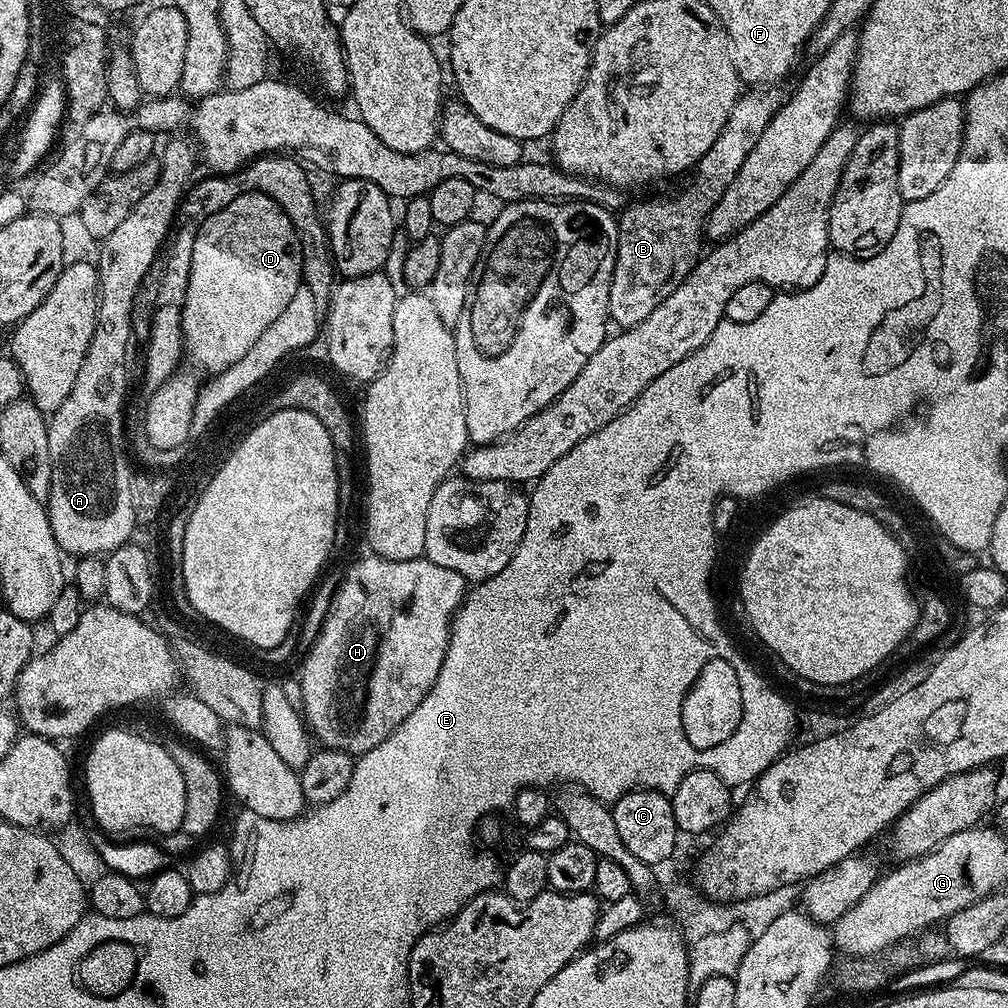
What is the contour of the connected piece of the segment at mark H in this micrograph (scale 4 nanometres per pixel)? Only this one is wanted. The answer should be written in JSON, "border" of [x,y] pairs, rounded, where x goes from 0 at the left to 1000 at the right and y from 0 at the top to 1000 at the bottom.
{"border":[[[372,550],[364,551],[346,562],[345,568],[338,573],[337,580],[334,581],[333,588],[329,591],[329,600],[326,601],[325,608],[322,609],[321,616],[317,619],[317,628],[314,629],[313,636],[307,641],[306,648],[302,651],[302,660],[298,663],[298,694],[296,690],[296,698],[300,703],[302,717],[307,727],[320,741],[348,746],[353,752],[357,751],[360,746],[371,744],[375,736],[383,736],[383,732],[391,728],[393,721],[403,716],[403,712],[407,712],[411,704],[415,704],[419,692],[427,688],[435,673],[435,665],[438,665],[438,657],[442,653],[444,634],[448,628],[448,613],[460,598],[462,590],[462,576],[458,569],[454,569],[454,565],[442,565],[442,562],[435,562],[435,558],[427,558],[424,554],[384,556]]]}

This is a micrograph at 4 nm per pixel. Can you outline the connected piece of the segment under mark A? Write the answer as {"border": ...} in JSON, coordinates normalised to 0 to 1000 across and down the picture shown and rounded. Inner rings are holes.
{"border":[[[179,137],[168,138],[171,140],[164,147],[162,144],[158,152],[159,177],[153,186],[147,189],[145,196],[141,196],[141,200],[137,200],[137,204],[133,204],[129,212],[125,212],[125,216],[108,234],[102,235],[98,243],[99,299],[95,302],[93,331],[89,335],[85,355],[81,355],[81,367],[77,367],[77,376],[73,378],[65,399],[62,399],[62,403],[58,403],[58,407],[51,410],[48,417],[52,459],[50,490],[46,497],[48,517],[61,549],[68,553],[71,551],[71,554],[102,553],[128,539],[132,535],[131,524],[136,521],[127,493],[127,463],[132,458],[128,456],[129,444],[124,438],[123,426],[123,392],[127,389],[127,340],[131,337],[131,305],[135,302],[135,293],[138,292],[147,269],[152,269],[155,256],[172,229],[171,217],[177,214],[179,199],[183,197],[184,189],[191,178],[190,170],[196,164],[196,151],[191,140],[175,138]]]}

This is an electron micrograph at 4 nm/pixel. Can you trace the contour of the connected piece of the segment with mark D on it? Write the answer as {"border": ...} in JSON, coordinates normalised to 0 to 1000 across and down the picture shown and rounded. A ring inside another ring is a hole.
{"border":[[[250,190],[233,196],[228,203],[221,205],[214,212],[197,219],[190,245],[188,268],[183,284],[184,296],[179,306],[179,318],[183,328],[182,360],[187,365],[180,364],[171,370],[171,374],[164,379],[148,396],[155,402],[147,415],[148,433],[158,441],[175,440],[183,431],[186,420],[175,421],[171,417],[185,417],[185,407],[190,402],[190,388],[192,375],[199,367],[206,367],[210,371],[219,369],[229,361],[236,360],[260,335],[260,331],[288,304],[292,292],[300,284],[301,258],[298,234],[289,222],[288,216],[277,206],[271,196],[262,191]]]}

